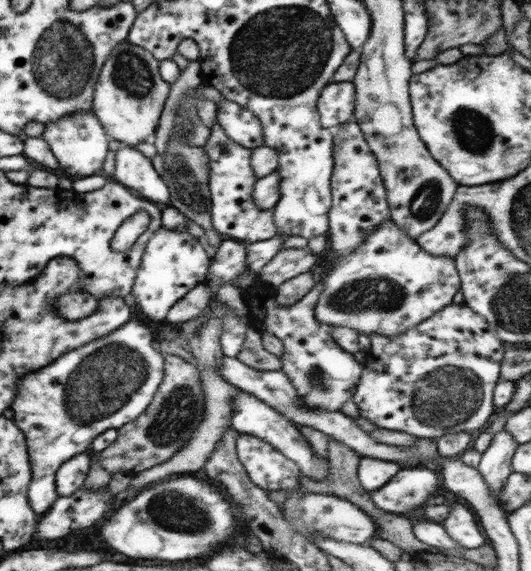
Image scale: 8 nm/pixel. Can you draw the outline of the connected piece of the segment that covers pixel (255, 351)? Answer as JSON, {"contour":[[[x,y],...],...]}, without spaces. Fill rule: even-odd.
{"contour":[[[249,326],[242,351],[236,358],[253,370],[282,371],[281,359],[265,350],[262,333],[252,326]]]}

